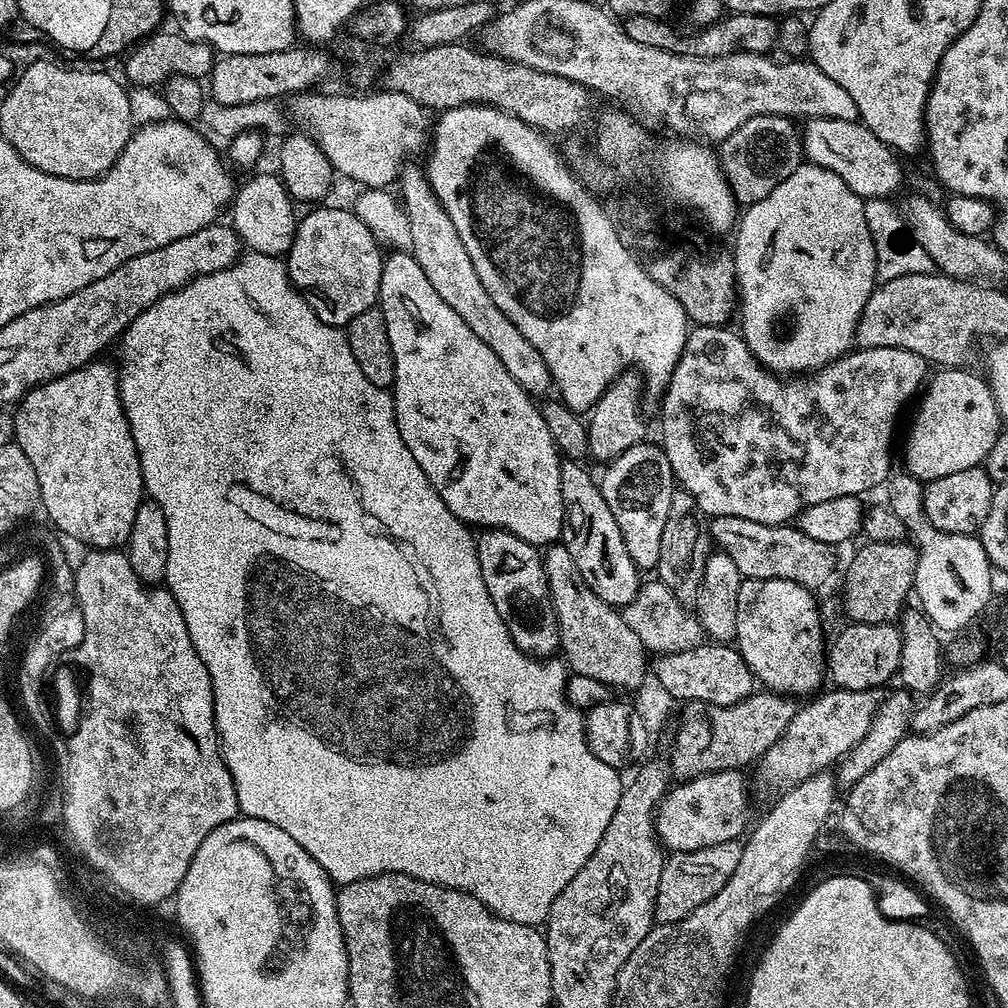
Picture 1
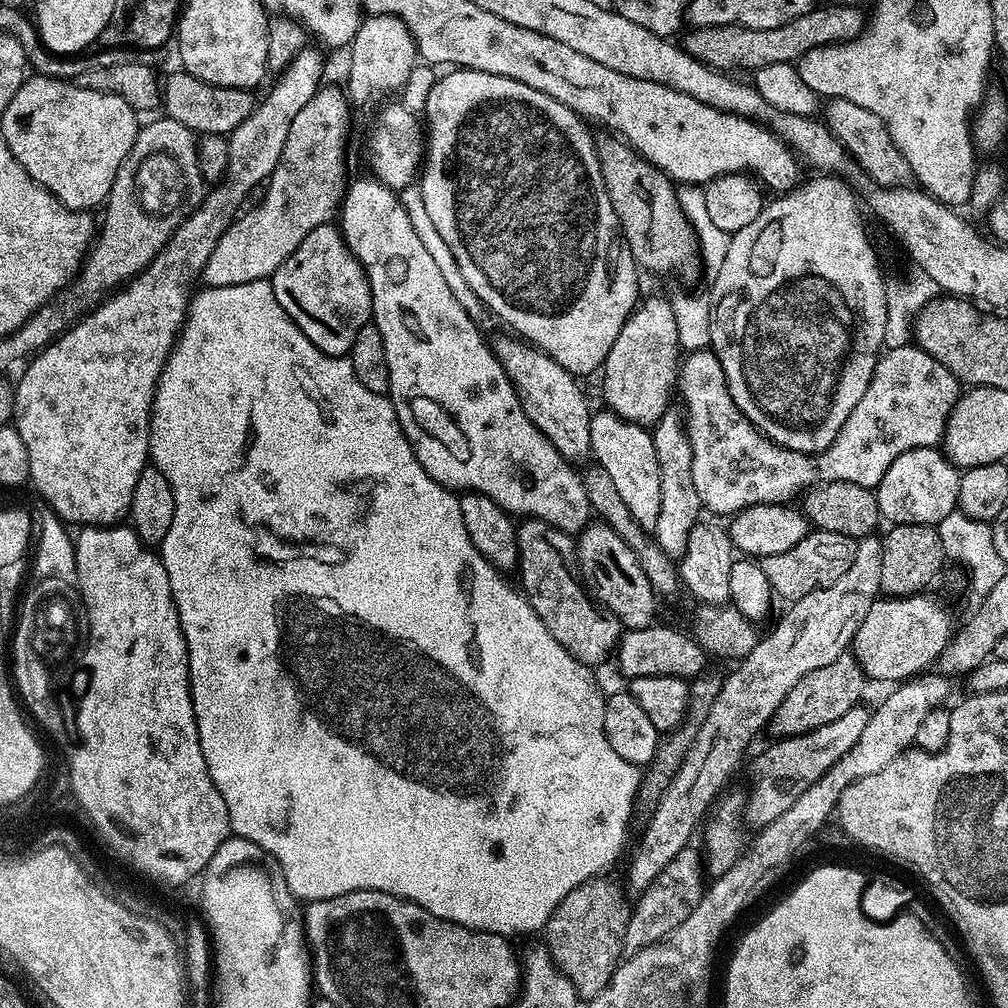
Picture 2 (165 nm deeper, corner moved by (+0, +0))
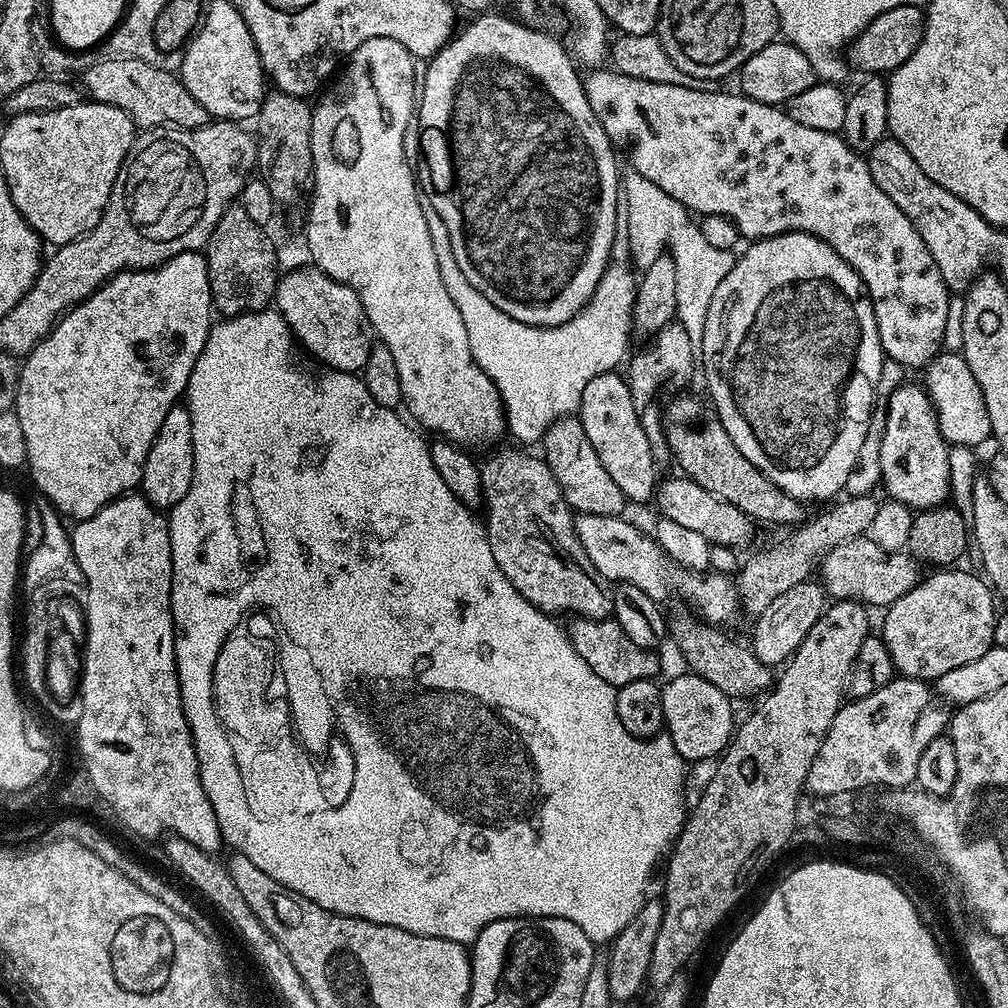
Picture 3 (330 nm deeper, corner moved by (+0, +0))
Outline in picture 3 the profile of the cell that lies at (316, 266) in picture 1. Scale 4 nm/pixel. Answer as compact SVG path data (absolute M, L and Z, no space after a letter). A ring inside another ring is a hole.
M307 266L285 271L279 277L274 297L275 311L288 324L288 331L297 341L304 343L304 348L312 356L317 356L333 372L363 373L366 358L370 358L370 350L374 343L372 323L358 298L358 294L350 286L330 278L323 270L315 266Z

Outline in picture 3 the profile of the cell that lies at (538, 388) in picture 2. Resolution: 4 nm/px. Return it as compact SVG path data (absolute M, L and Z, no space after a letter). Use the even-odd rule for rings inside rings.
M564 417L556 420L548 428L542 441L542 458L550 466L555 481L562 490L563 497L572 511L578 514L602 514L603 516L621 515L627 507L628 501L622 490L615 485L614 478L610 477L606 468L598 459L586 430L577 417Z

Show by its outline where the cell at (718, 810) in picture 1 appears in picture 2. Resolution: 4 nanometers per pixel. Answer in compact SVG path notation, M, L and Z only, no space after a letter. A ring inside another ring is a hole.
M864 706L851 708L842 718L834 718L834 722L826 722L826 726L818 726L818 730L810 730L801 736L785 736L777 739L776 744L769 746L764 757L756 764L756 781L752 784L752 793L746 796L746 820L749 825L756 824L757 829L766 827L770 822L782 818L810 786L830 770L830 766L838 763L849 750L862 738L870 719L869 709Z

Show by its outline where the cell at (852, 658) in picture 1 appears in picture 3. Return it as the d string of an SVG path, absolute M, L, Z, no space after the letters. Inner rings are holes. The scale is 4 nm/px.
M936 570L933 576L925 575L914 590L902 594L883 613L886 650L890 650L901 677L934 682L957 666L982 658L986 650L994 647L992 635L998 608L992 605L993 589L979 575L952 571L956 570Z

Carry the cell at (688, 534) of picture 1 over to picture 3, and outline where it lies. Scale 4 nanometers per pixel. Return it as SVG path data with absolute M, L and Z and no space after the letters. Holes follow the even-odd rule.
M673 322L665 326L662 330L658 330L656 335L647 341L648 344L636 357L633 355L627 361L626 379L628 389L630 390L630 398L634 398L634 410L640 416L642 422L642 430L646 430L646 442L650 442L650 450L656 455L657 461L664 462L669 459L668 439L664 433L664 421L662 419L661 405L656 405L656 395L659 394L660 388L680 388L676 390L684 390L688 383L692 380L692 375L698 372L698 357L694 354L694 350L690 346L690 338L686 335L686 330L682 330L682 326L678 322Z

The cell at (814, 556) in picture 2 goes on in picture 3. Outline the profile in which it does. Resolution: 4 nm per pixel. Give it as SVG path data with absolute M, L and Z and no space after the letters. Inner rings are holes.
M867 535L855 540L843 540L834 545L821 559L818 576L824 585L825 593L833 601L859 600L873 609L887 610L902 594L914 590L922 579L921 565L915 556L904 550L889 550L885 545L876 544Z

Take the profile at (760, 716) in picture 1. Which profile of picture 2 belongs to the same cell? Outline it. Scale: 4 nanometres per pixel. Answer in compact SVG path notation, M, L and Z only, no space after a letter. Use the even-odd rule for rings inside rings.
M851 651L843 652L838 658L834 658L834 662L830 662L830 666L821 666L819 670L806 674L806 678L802 678L802 682L798 682L798 686L794 686L790 694L786 694L782 706L778 706L778 710L772 715L770 732L773 732L773 737L776 738L801 736L810 730L818 730L818 726L826 726L826 722L834 722L834 718L842 718L842 714L846 714L863 701L860 699L864 696L864 684L866 685L866 677L862 666Z

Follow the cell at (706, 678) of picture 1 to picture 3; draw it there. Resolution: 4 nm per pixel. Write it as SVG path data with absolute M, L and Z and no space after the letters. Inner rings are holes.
M576 618L571 621L572 625L567 625L566 631L574 650L582 654L582 662L602 678L602 682L610 682L615 689L626 686L626 682L638 682L639 680L651 680L660 668L660 660L656 657L655 651L634 646L630 638L626 638L626 630L615 620L585 620Z

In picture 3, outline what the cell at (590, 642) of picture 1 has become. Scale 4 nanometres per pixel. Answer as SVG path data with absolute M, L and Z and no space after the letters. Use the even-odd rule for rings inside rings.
M504 448L493 456L488 456L480 464L480 477L484 487L482 501L483 511L488 511L486 527L490 550L494 553L494 562L506 578L510 578L510 586L543 612L573 612L571 615L585 620L606 620L613 615L613 585L602 574L590 558L586 558L586 550L582 550L582 542L576 533L574 512L569 508L566 498L550 466L539 455L531 456L531 451L516 448Z

